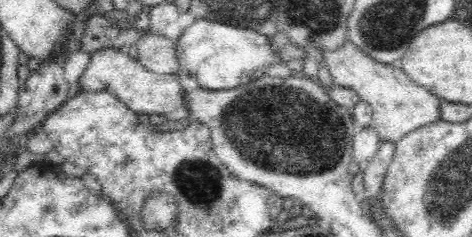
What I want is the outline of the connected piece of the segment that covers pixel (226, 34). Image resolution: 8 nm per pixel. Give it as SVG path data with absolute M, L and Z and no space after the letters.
M197 18L182 30L175 43L179 70L206 90L228 90L257 81L275 64L282 63L271 39L249 28Z

